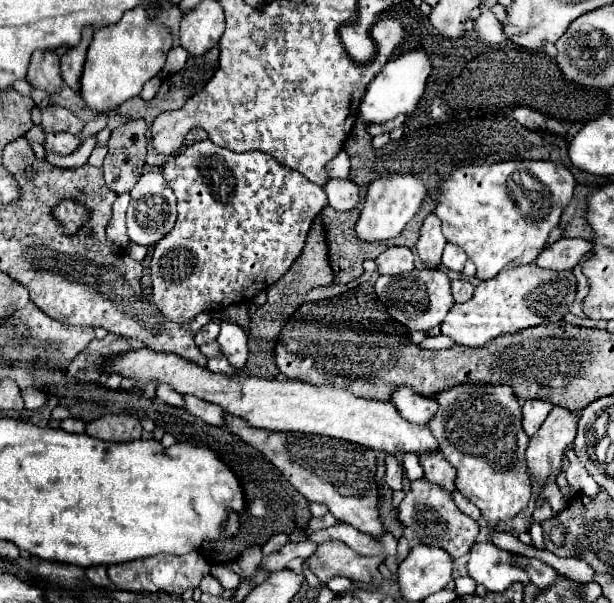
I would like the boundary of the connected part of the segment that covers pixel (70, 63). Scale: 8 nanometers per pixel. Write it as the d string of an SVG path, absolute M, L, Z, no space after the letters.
M87 30L83 34L81 44L71 48L71 50L67 50L61 56L61 76L63 76L65 84L71 86L75 92L79 90L79 76L81 76L81 70L83 70L83 64L85 64L85 52L89 48L91 36L93 36L93 30Z

